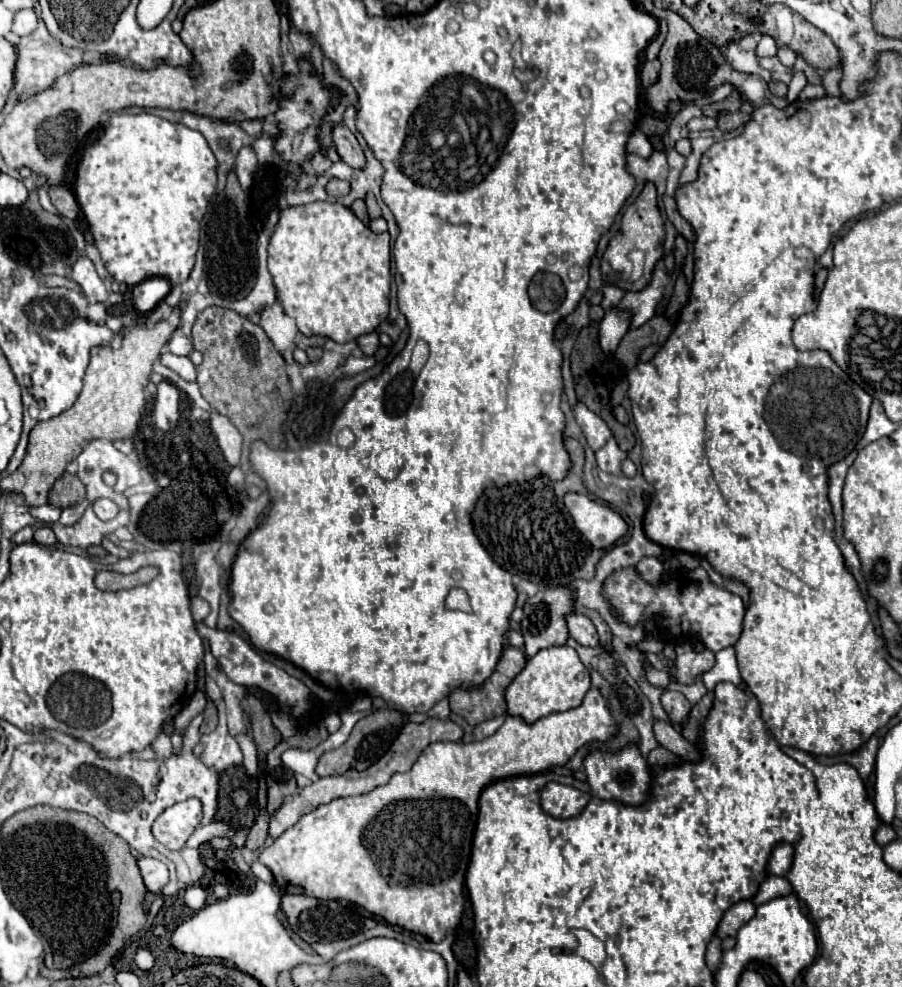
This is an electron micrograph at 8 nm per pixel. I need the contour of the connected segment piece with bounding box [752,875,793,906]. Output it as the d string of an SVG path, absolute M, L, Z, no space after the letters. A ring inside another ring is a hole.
M768 875L760 885L757 893L754 895L752 902L756 906L759 906L760 904L766 903L774 898L787 896L792 892L792 886L785 877Z

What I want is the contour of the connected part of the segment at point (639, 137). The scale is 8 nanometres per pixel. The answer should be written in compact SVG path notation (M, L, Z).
M634 130L632 134L630 134L630 140L628 140L628 152L632 152L632 154L638 154L638 156L642 156L642 158L648 158L653 152L653 147L650 142L648 142L648 138L640 132L640 130Z

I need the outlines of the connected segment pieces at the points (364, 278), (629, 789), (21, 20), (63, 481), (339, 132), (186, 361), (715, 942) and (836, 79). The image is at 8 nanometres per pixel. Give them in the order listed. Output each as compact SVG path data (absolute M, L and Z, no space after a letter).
M312 202L306 206L290 206L286 210L280 212L280 220L276 224L276 230L272 234L268 245L268 270L274 276L274 288L276 288L276 296L284 308L284 312L294 318L298 330L304 336L322 336L344 344L351 340L357 339L362 334L372 332L386 316L388 316L388 298L390 298L390 258L388 258L388 250L390 250L390 236L388 232L384 234L374 234L370 228L366 228L354 214L352 210L348 210L346 206L338 204L338 202Z
M636 746L624 748L618 754L592 752L584 760L584 770L588 776L588 784L590 784L590 794L600 798L600 800L614 800L614 802L620 802L626 806L638 806L638 804L644 804L648 800L652 776L650 776L646 760L642 758L642 754Z
M22 10L22 12L16 14L12 32L18 34L18 36L30 36L36 30L36 26L38 26L36 12L34 10Z
M64 474L60 476L50 494L48 494L48 504L56 506L56 508L68 508L68 506L76 506L80 502L86 500L86 490L84 484L78 480L78 476L74 474Z
M334 126L332 136L334 136L336 152L340 154L340 158L346 164L350 164L352 168L364 168L364 164L366 164L364 154L362 154L362 148L360 148L356 136L346 126Z
M164 352L164 354L160 356L160 362L162 362L166 368L174 370L174 372L176 372L180 378L184 378L186 382L196 382L196 368L194 368L194 364L190 362L190 358L174 356L174 354L170 354L170 352Z
M714 936L710 942L708 942L708 950L706 950L706 964L710 970L716 970L718 964L720 964L720 956L722 956L722 946L720 946L720 938Z
M828 70L824 74L822 86L824 86L824 90L826 90L828 96L838 96L838 98L842 96L842 92L840 92L840 78L842 78L840 70Z

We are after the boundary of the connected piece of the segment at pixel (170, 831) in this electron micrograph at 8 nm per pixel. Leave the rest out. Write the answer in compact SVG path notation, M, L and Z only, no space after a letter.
M190 798L162 812L152 826L152 834L168 850L180 850L186 846L186 840L200 826L200 822L202 802L198 798Z

